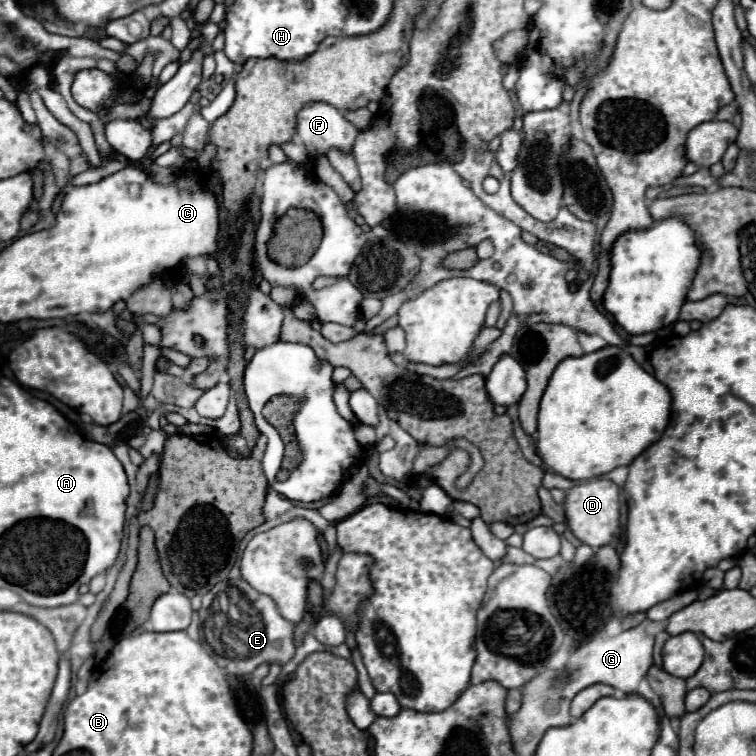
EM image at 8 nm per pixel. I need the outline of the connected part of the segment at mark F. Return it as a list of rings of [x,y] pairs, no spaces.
[[[310,103],[304,105],[296,115],[296,133],[308,153],[318,157],[326,155],[332,147],[350,151],[360,129],[346,121],[342,113],[332,105]]]

